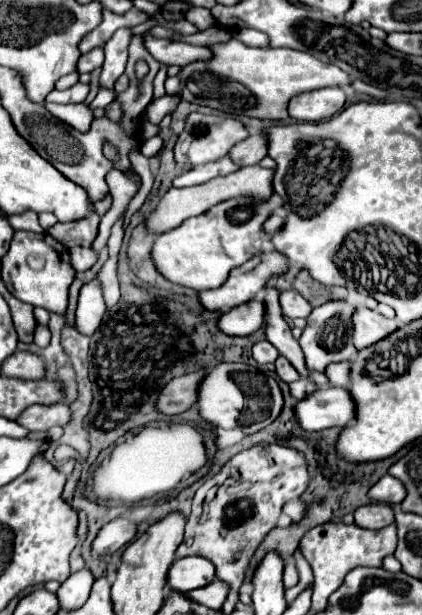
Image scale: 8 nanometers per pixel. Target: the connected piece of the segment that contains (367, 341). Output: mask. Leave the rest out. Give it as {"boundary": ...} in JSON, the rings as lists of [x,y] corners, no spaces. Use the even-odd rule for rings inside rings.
{"boundary":[[[359,306],[359,312],[355,312],[355,332],[353,332],[353,344],[357,350],[363,350],[379,340],[383,340],[385,336],[389,336],[391,332],[395,332],[401,324],[397,320],[389,320],[385,316],[381,316],[375,310],[369,310],[365,306]]]}

